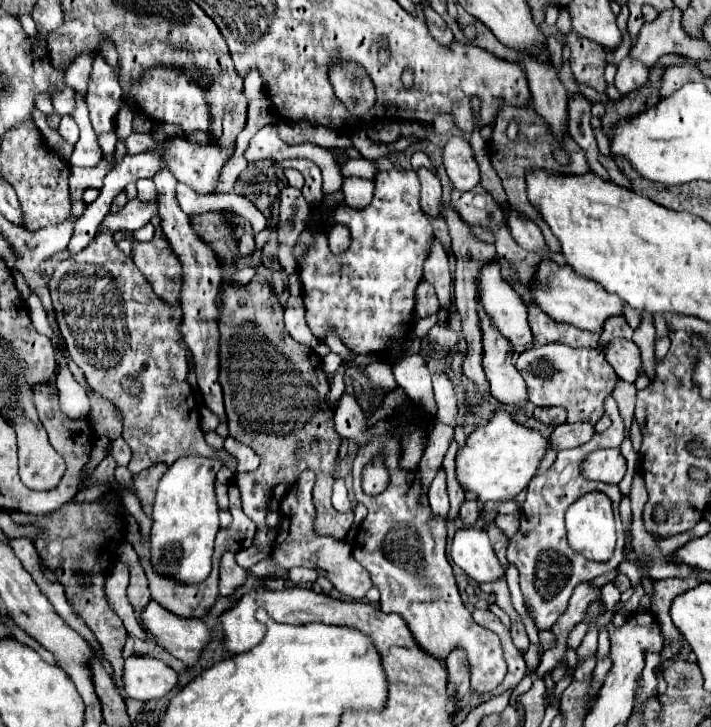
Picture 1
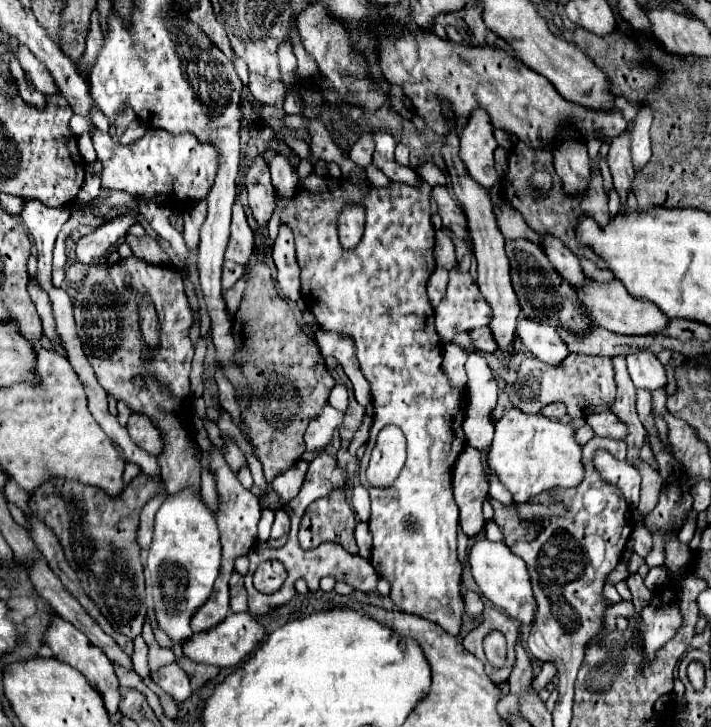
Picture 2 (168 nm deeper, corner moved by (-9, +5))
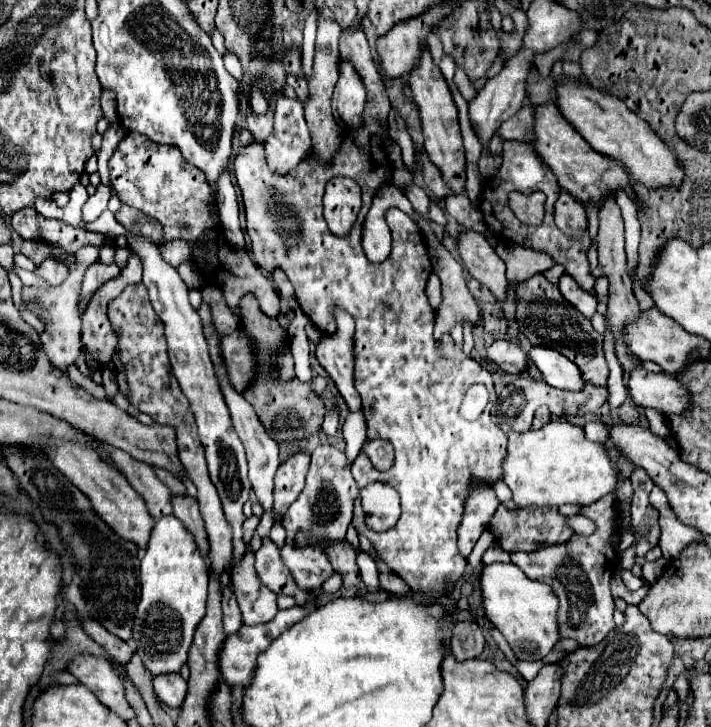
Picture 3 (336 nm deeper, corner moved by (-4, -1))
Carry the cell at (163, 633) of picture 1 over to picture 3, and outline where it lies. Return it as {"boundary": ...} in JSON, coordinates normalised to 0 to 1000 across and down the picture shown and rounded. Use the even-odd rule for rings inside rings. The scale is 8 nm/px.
{"boundary":[[[444,827],[439,829],[430,829],[430,832],[416,832],[411,838],[397,838],[388,843],[388,849],[377,857],[368,857],[368,860],[357,860],[357,862],[349,862],[349,860],[340,860],[335,871],[323,871],[318,873],[315,884],[312,884],[312,893],[309,893],[309,906],[307,906],[307,917],[309,926],[318,939],[323,944],[336,944],[340,946],[349,945],[354,937],[354,923],[357,923],[357,912],[360,912],[360,901],[366,895],[371,895],[377,890],[377,884],[383,884],[383,879],[388,879],[388,873],[394,873],[394,868],[411,862],[414,857],[425,854],[430,846],[436,846],[439,840],[444,838]]]}

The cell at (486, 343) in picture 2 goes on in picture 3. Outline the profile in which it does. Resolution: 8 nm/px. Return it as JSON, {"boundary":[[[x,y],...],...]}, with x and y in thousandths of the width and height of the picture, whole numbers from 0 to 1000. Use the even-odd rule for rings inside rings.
{"boundary":[[[695,469],[689,477],[684,477],[684,491],[695,497],[706,510],[714,510],[714,513],[734,510],[743,497],[734,480],[714,469]]]}

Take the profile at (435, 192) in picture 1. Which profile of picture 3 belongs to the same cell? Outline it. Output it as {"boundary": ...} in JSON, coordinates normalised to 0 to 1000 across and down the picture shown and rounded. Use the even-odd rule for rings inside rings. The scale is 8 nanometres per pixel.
{"boundary":[[[650,312],[650,320],[644,323],[641,331],[644,331],[647,354],[655,365],[655,370],[661,373],[661,378],[667,384],[672,384],[675,389],[681,389],[698,411],[709,414],[712,398],[714,398],[712,365],[698,351],[698,345],[684,331],[684,326],[678,320]]]}

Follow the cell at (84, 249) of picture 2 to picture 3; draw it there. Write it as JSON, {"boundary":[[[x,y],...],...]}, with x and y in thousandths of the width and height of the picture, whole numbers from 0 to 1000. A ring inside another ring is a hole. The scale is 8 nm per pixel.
{"boundary":[[[65,356],[51,370],[51,378],[56,378],[59,384],[65,384],[70,392],[84,392],[96,381],[96,373],[98,373],[98,367],[93,362],[84,362],[79,356]]]}

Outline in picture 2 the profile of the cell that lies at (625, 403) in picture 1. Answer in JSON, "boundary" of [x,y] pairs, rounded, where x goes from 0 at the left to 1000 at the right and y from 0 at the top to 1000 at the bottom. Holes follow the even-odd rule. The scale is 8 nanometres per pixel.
{"boundary":[[[902,631],[896,634],[896,648],[899,648],[902,659],[904,659],[904,664],[902,664],[902,689],[899,689],[896,700],[902,700],[899,708],[910,711],[921,700],[921,695],[924,695],[932,659],[927,656],[927,651],[916,648],[913,640],[907,634],[902,634]]]}

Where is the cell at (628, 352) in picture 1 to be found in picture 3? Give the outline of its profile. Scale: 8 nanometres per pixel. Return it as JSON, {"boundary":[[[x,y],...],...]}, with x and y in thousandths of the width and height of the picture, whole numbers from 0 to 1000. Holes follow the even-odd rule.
{"boundary":[[[903,502],[886,513],[886,546],[903,560],[920,560],[928,568],[956,568],[968,560],[970,543],[942,513],[914,513]]]}

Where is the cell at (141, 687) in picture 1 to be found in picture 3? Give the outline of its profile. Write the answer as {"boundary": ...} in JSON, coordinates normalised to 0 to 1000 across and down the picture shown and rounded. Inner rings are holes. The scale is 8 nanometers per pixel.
{"boundary":[[[233,926],[233,928],[219,928],[217,931],[217,950],[225,961],[225,967],[239,970],[239,972],[256,972],[264,939],[256,934],[253,926]]]}

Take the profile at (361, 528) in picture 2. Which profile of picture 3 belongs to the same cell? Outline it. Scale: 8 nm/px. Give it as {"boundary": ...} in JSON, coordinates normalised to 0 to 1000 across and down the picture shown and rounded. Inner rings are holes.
{"boundary":[[[506,761],[501,766],[504,772],[504,780],[506,780],[506,788],[509,788],[509,799],[515,807],[532,807],[532,783],[529,783],[529,774],[526,769],[520,769],[518,763]]]}

